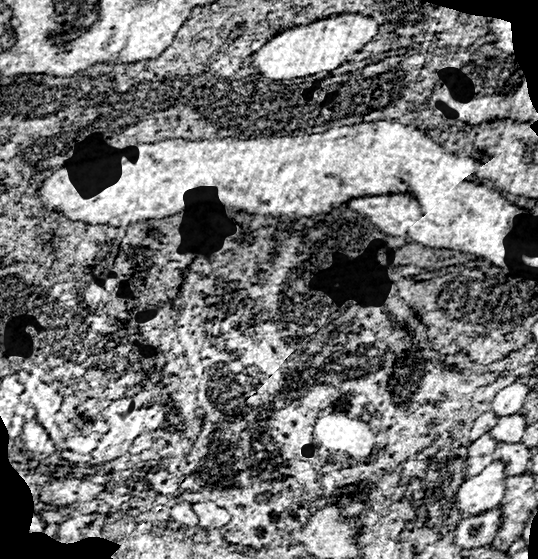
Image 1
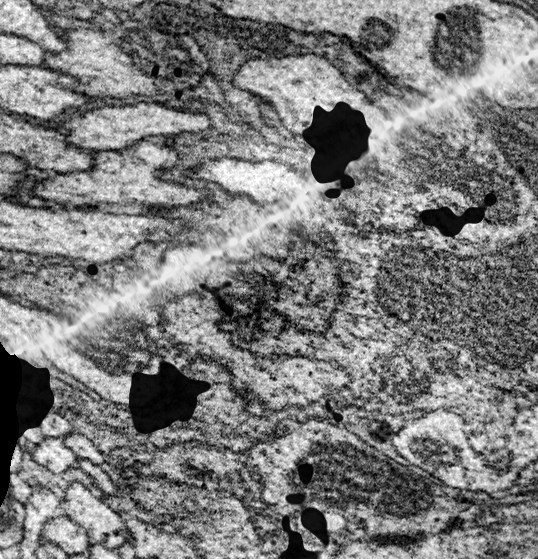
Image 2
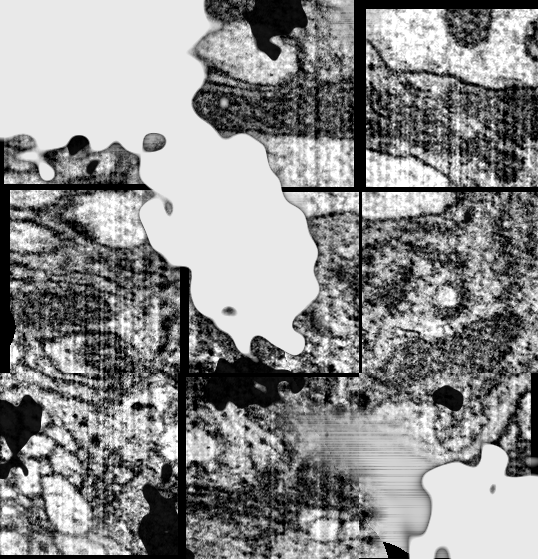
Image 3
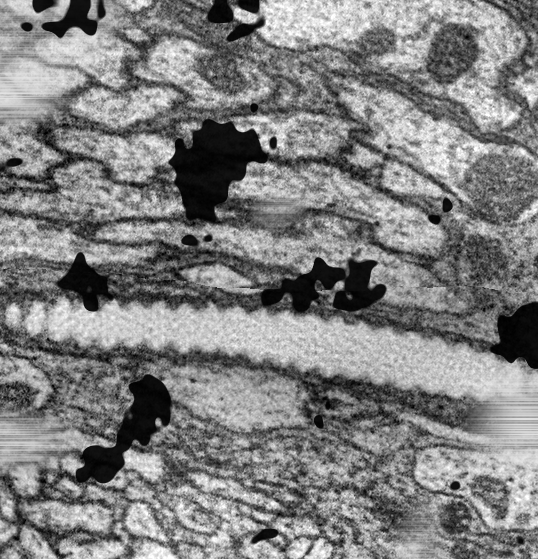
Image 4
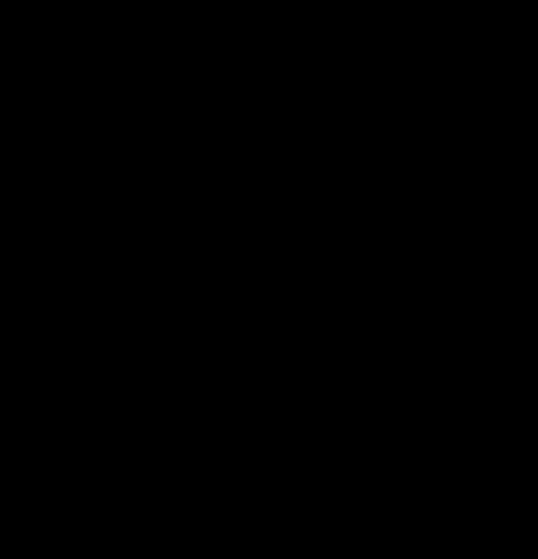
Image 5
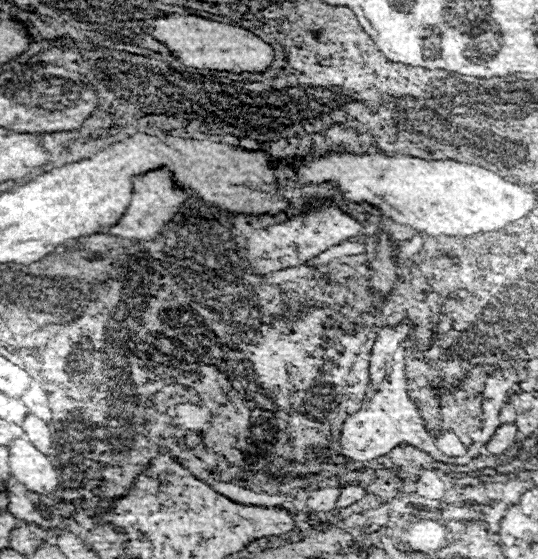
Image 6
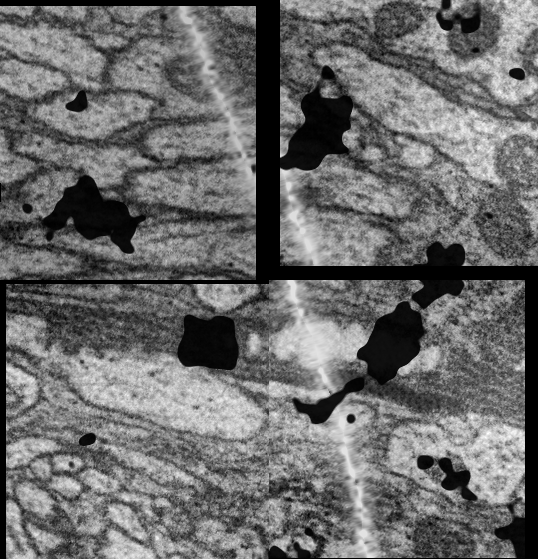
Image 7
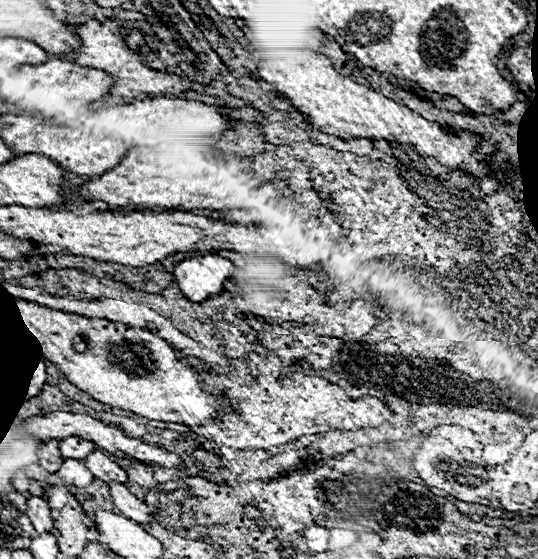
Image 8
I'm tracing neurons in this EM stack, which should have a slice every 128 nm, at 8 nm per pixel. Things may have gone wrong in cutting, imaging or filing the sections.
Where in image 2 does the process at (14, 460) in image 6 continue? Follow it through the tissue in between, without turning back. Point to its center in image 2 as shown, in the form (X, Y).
(104, 527)

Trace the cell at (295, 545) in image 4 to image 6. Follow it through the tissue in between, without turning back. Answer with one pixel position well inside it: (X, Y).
(323, 500)

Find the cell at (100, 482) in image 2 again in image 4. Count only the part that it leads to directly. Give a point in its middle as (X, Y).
(140, 521)

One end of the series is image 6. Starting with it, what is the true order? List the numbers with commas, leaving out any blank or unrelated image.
6, 1, 3, 2, 8, 7, 4

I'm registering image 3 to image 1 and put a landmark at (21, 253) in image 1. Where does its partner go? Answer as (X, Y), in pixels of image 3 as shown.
(521, 254)

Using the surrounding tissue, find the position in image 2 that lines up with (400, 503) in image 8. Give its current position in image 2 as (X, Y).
(387, 493)

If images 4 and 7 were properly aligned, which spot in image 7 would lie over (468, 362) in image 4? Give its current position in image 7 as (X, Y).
(440, 352)

